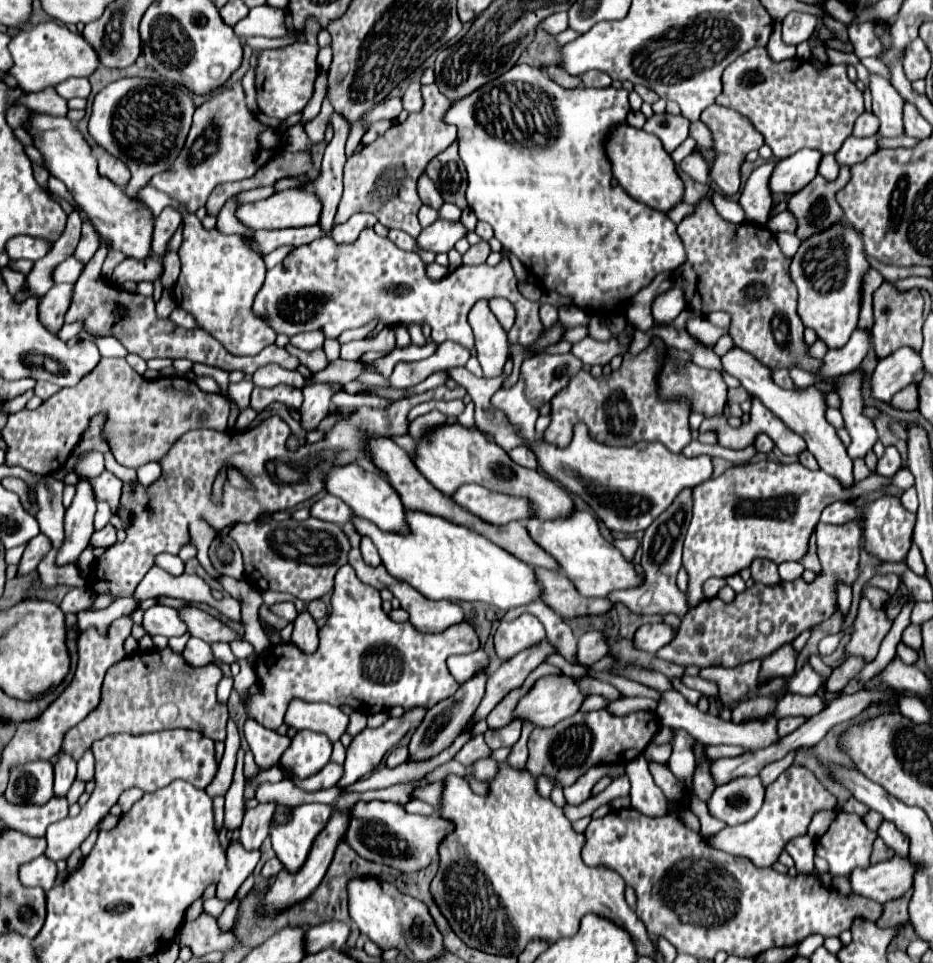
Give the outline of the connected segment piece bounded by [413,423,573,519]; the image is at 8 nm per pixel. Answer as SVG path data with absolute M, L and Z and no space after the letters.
M443 423L433 431L427 431L415 447L413 463L445 495L453 495L461 485L479 483L487 489L509 493L517 497L529 497L537 509L537 517L553 519L563 517L573 511L573 501L565 489L561 489L555 481L545 477L539 471L525 469L509 459L509 455L495 443L487 441L483 433L477 429L467 429L461 423Z

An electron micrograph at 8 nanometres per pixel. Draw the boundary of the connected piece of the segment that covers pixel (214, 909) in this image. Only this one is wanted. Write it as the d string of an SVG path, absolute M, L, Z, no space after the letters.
M207 899L205 903L203 903L203 907L205 907L205 913L207 915L211 915L211 917L219 917L221 913L223 913L223 909L229 905L231 901L219 901L219 899Z

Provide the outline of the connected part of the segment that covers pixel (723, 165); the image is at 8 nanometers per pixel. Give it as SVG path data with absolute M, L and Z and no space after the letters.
M711 105L709 109L705 109L705 113L701 115L701 121L707 123L707 127L711 129L715 139L715 151L719 153L713 163L713 169L709 171L711 179L725 195L735 195L739 191L739 167L749 151L759 149L763 145L763 137L749 125L749 121L745 121L745 117L719 105Z

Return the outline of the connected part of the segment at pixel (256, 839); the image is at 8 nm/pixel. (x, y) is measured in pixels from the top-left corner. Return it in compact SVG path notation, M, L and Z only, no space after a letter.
M259 803L257 807L245 811L243 825L241 825L241 843L245 843L247 849L261 847L261 843L269 835L267 825L275 809L277 809L277 803Z

